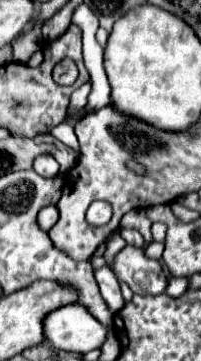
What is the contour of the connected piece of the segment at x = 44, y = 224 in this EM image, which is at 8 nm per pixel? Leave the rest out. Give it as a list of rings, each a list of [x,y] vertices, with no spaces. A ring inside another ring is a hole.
[[[53,205],[43,207],[43,209],[41,209],[41,213],[37,215],[39,227],[41,227],[43,231],[49,231],[49,229],[57,223],[57,219],[59,219],[59,213],[57,213],[57,207],[53,207]]]

